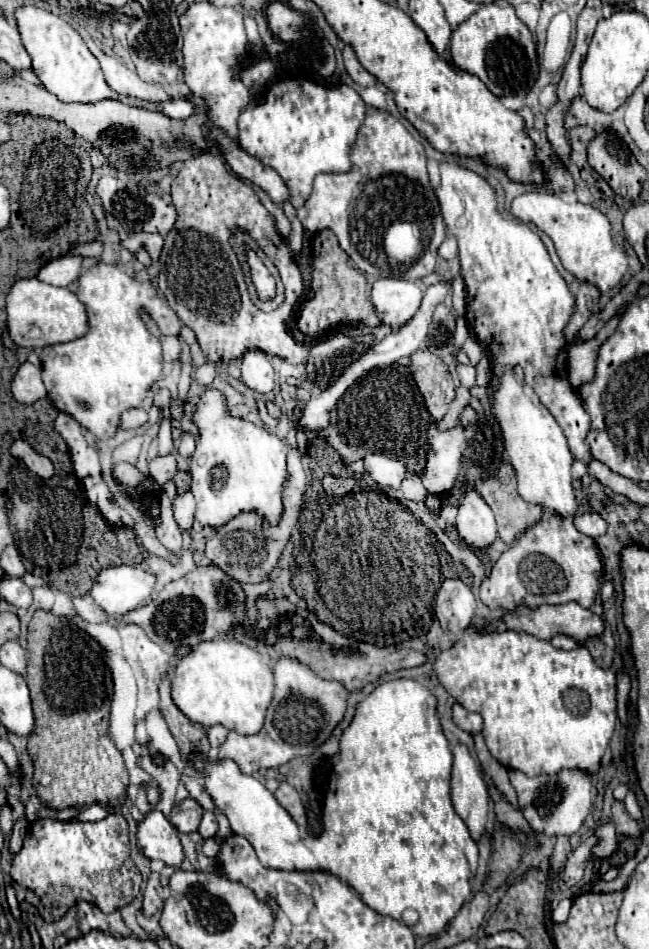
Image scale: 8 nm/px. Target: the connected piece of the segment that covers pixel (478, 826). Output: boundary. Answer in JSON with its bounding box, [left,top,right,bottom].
[451,744,489,842]

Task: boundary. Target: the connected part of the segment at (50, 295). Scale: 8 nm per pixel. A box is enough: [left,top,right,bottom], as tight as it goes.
[7,278,89,348]

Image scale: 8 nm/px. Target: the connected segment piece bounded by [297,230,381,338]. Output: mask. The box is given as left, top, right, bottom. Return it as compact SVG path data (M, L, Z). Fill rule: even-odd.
M321 230L313 240L313 282L311 288L315 296L307 302L299 314L297 328L311 338L317 338L331 328L341 324L365 324L365 326L381 326L377 314L373 312L373 304L369 300L369 288L365 276L349 262L347 252L341 250L335 234L331 230Z

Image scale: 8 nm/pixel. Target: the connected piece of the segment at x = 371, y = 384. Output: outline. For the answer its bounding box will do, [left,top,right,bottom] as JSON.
[329,360,431,464]

